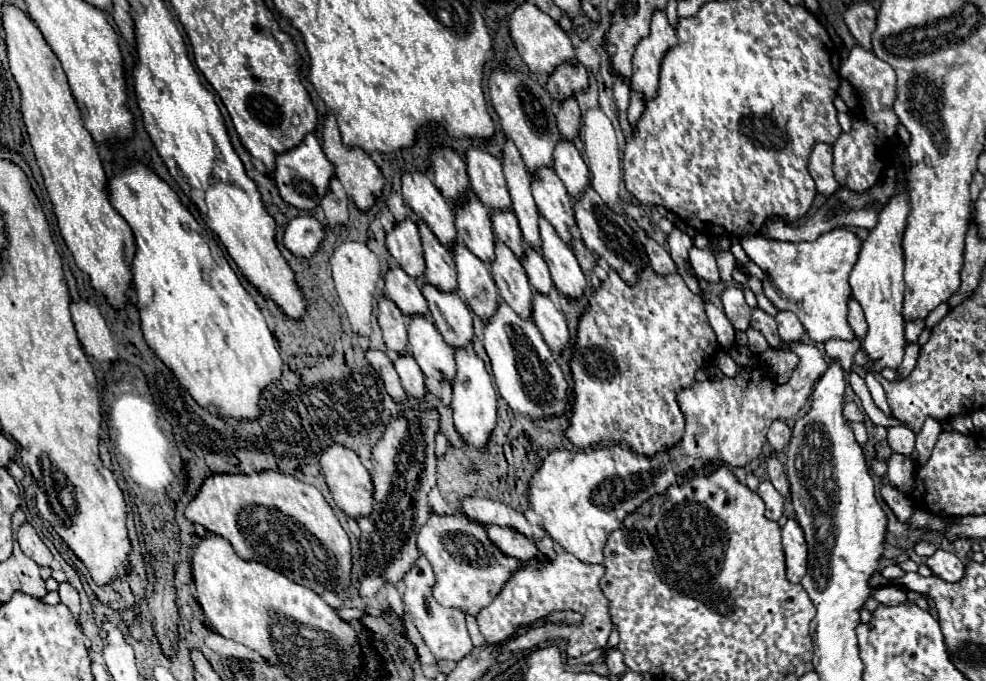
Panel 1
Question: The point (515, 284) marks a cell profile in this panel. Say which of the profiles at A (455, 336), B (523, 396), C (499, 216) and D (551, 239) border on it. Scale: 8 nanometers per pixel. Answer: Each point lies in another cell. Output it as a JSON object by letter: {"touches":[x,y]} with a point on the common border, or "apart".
{"A":"apart","B":{"touches":[514,309]},"C":{"touches":[509,248]},"D":"apart"}

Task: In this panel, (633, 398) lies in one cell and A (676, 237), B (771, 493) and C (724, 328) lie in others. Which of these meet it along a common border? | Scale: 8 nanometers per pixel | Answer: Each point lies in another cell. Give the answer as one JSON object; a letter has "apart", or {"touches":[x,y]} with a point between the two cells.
{"A":{"touches":[685,284]},"B":"apart","C":{"touches":[711,325]}}

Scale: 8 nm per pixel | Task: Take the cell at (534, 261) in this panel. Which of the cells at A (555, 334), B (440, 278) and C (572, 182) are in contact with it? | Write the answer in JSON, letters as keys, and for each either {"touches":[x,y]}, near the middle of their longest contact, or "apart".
{"A":{"touches":[540,292]},"B":"apart","C":"apart"}

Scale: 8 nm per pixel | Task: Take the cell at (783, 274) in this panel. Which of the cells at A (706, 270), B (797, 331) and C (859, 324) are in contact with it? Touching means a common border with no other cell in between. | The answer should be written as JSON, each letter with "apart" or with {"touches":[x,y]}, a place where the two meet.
{"A":"apart","B":{"touches":[797,319]},"C":{"touches":[847,320]}}

